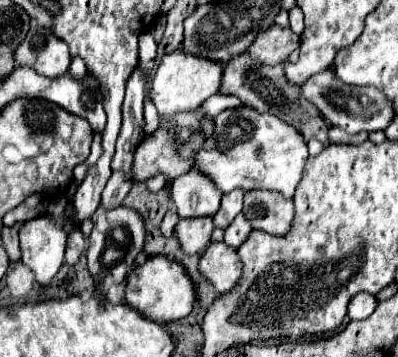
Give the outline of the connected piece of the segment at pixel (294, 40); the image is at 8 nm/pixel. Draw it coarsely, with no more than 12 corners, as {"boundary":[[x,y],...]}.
{"boundary":[[273,24],[249,46],[251,60],[277,66],[299,48],[299,36]]}

